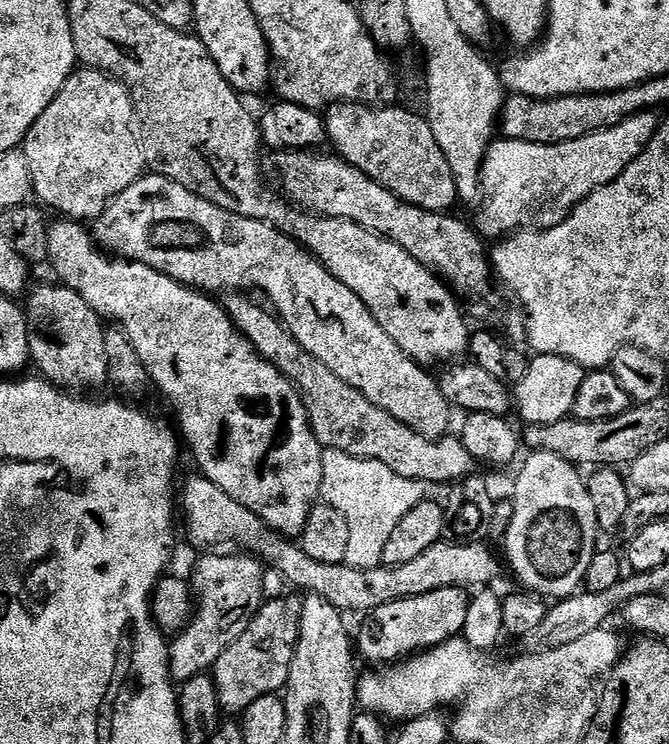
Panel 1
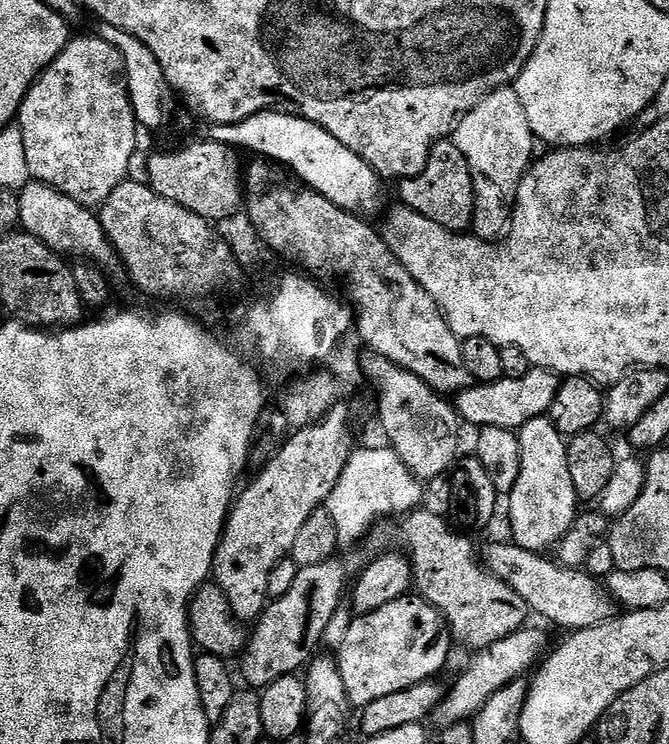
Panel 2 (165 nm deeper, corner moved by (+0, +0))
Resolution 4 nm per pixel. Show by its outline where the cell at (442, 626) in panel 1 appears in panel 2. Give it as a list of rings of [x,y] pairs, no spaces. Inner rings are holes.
[[[419,598],[395,600],[390,602],[390,606],[382,606],[382,610],[357,615],[349,623],[343,636],[339,637],[338,644],[342,686],[346,686],[349,705],[356,710],[364,709],[370,702],[374,702],[374,698],[386,698],[386,694],[398,694],[424,680],[439,677],[439,672],[441,674],[445,671],[447,655],[454,647],[444,616],[432,604]]]

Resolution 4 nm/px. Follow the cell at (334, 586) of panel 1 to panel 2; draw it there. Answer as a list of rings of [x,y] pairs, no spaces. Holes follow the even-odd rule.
[[[514,542],[507,543],[488,544],[482,548],[482,563],[528,604],[529,613],[536,615],[537,612],[542,619],[560,628],[568,628],[564,630],[569,633],[602,626],[618,615],[616,601],[597,577],[578,568],[566,568],[547,555],[531,552]]]

